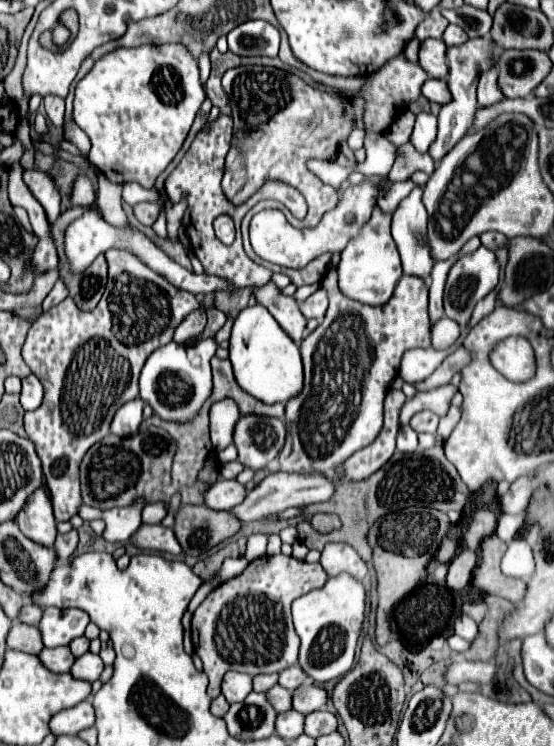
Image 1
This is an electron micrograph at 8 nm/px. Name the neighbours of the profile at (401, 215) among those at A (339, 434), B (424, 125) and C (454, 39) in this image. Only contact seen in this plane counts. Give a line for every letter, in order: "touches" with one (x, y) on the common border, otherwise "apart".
A: touches (415, 276)
B: apart
C: apart

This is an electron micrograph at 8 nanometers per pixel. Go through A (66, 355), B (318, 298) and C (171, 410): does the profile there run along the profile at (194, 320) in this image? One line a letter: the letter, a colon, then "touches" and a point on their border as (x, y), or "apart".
A: touches (181, 321)
B: apart
C: touches (177, 342)

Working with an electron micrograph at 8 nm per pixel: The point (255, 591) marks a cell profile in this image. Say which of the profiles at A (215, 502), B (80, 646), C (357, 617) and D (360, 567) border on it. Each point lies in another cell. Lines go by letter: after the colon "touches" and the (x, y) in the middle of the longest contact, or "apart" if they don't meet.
A: apart
B: apart
C: touches (292, 620)
D: touches (322, 568)

